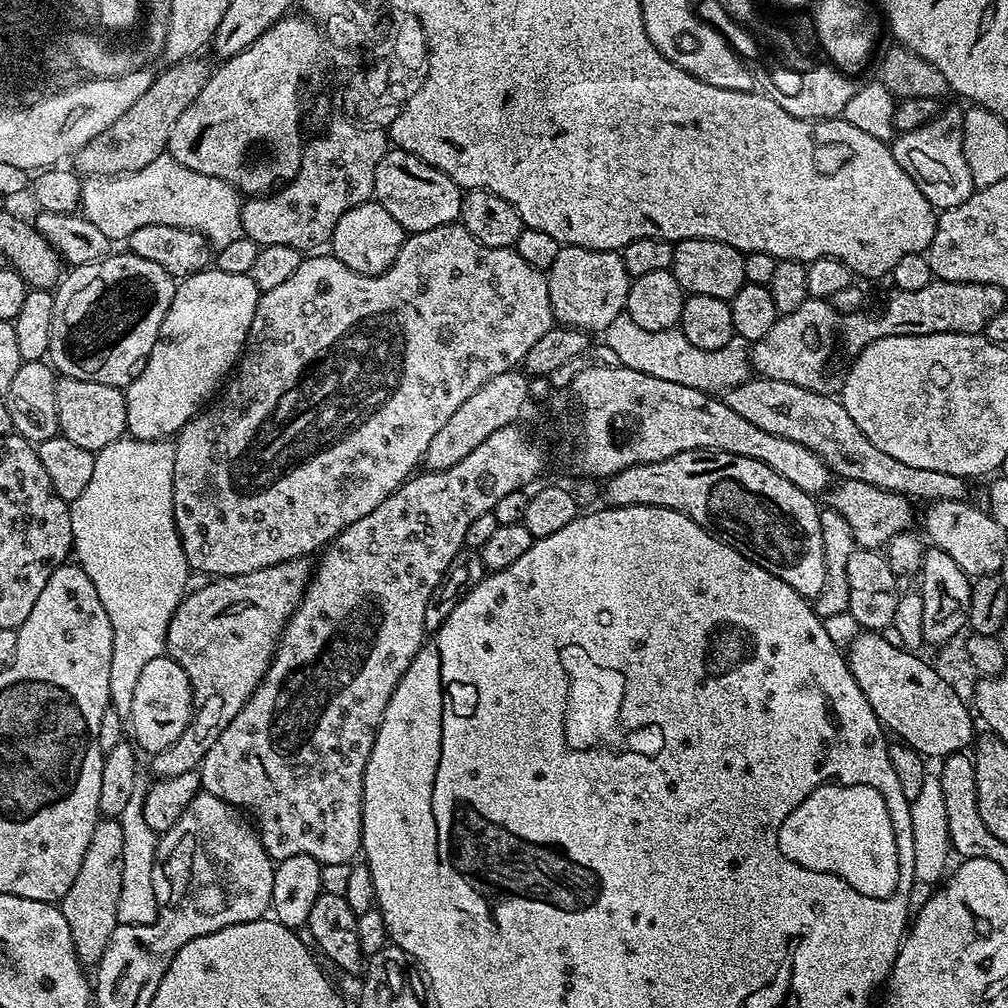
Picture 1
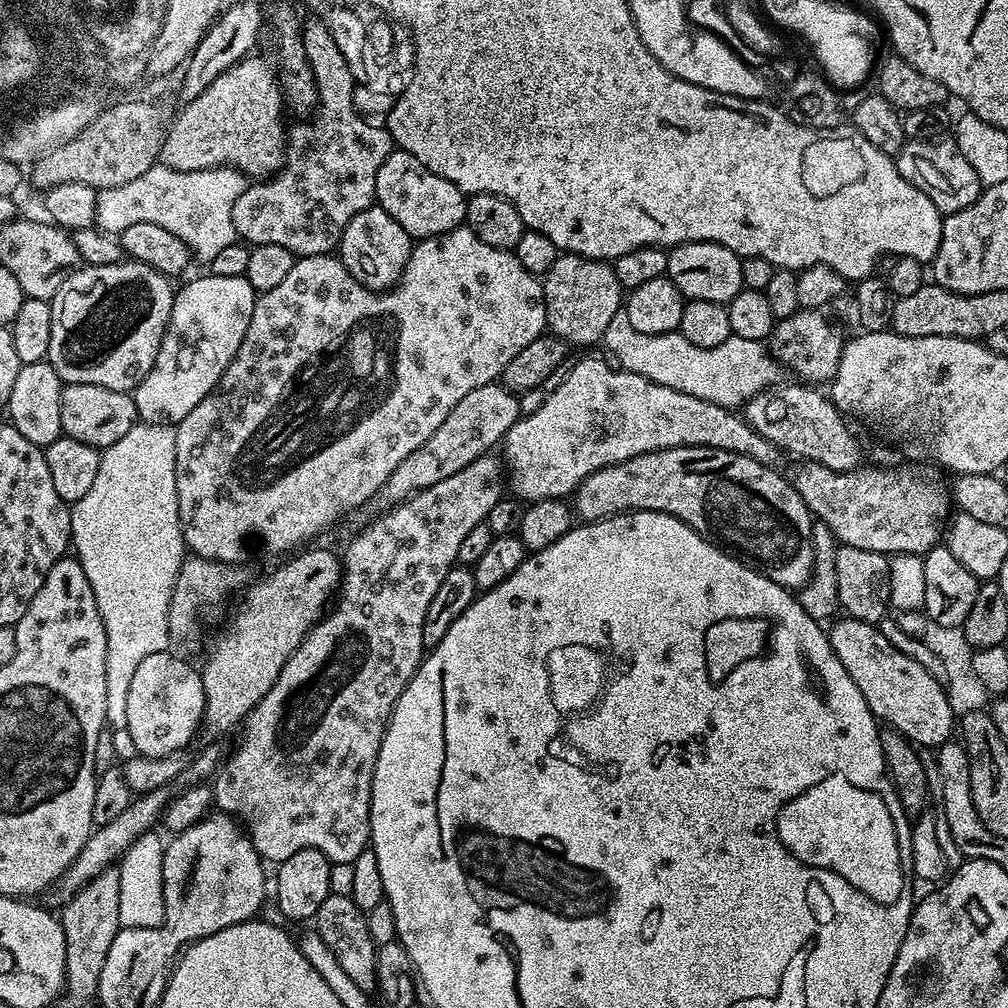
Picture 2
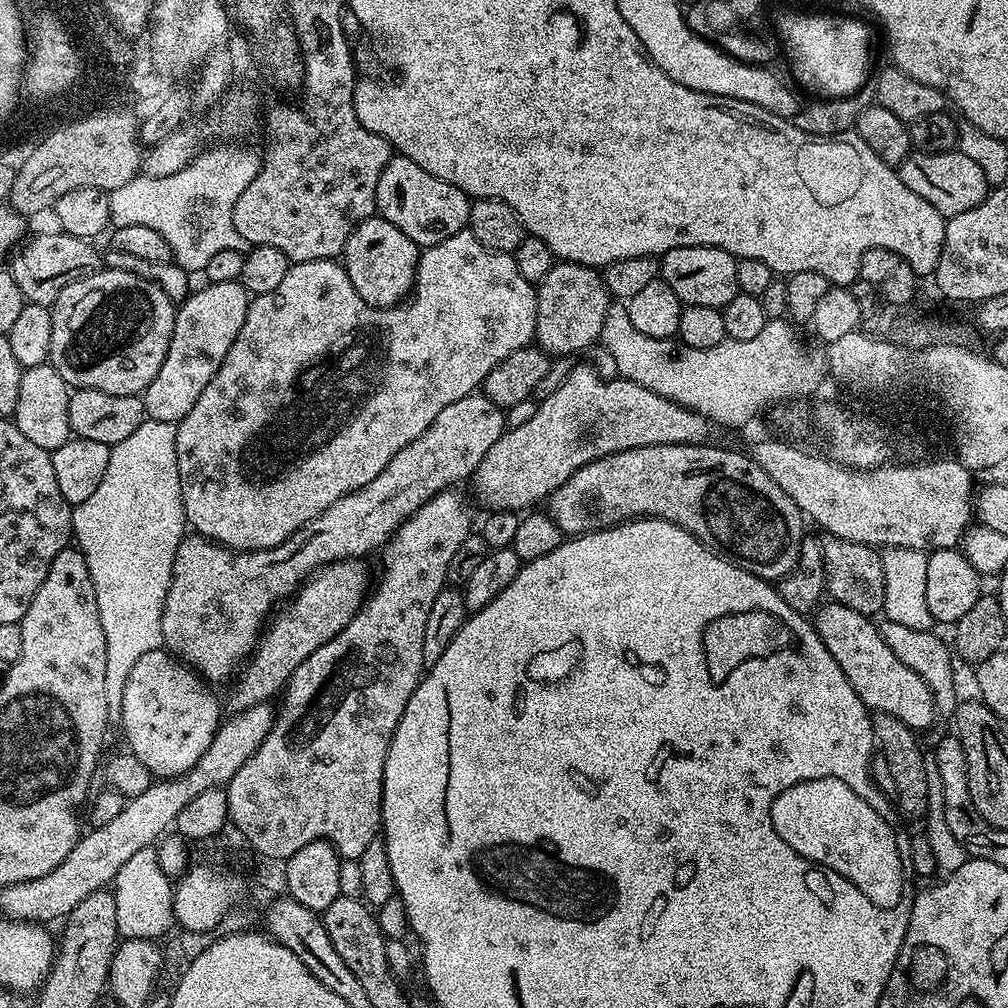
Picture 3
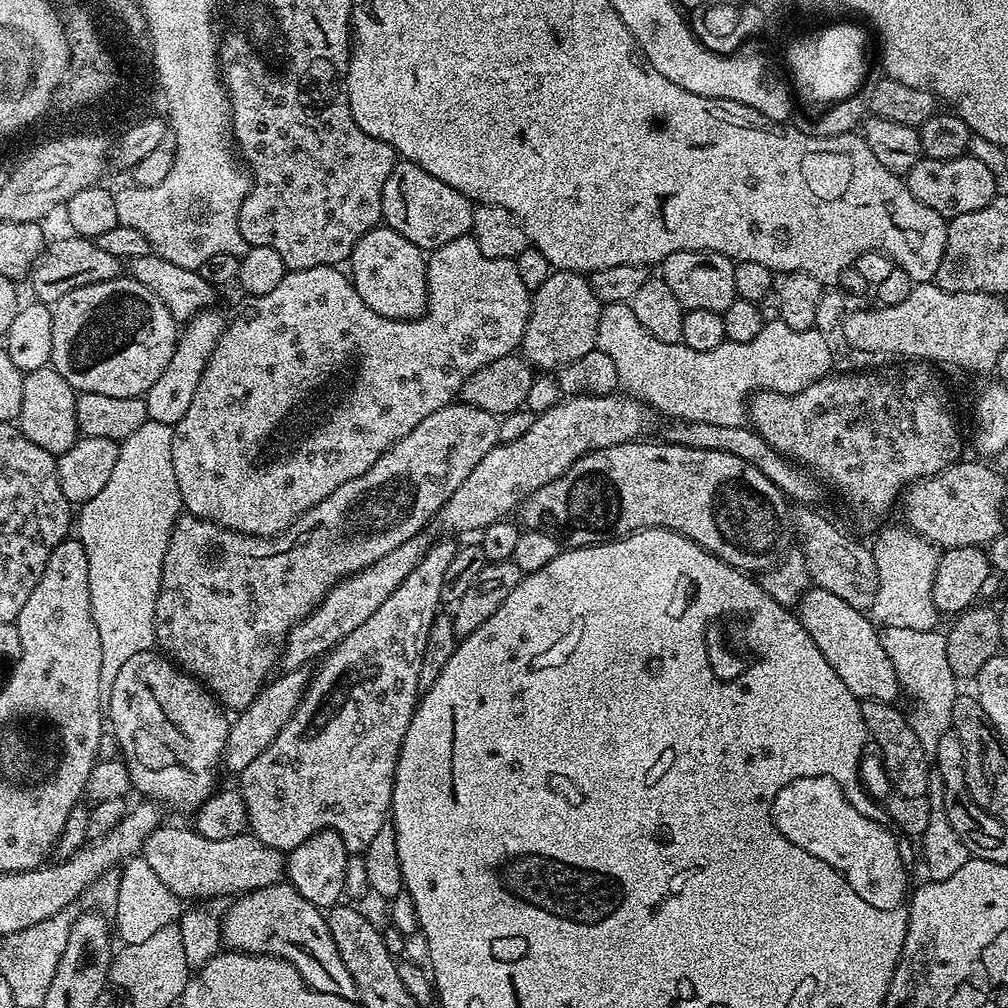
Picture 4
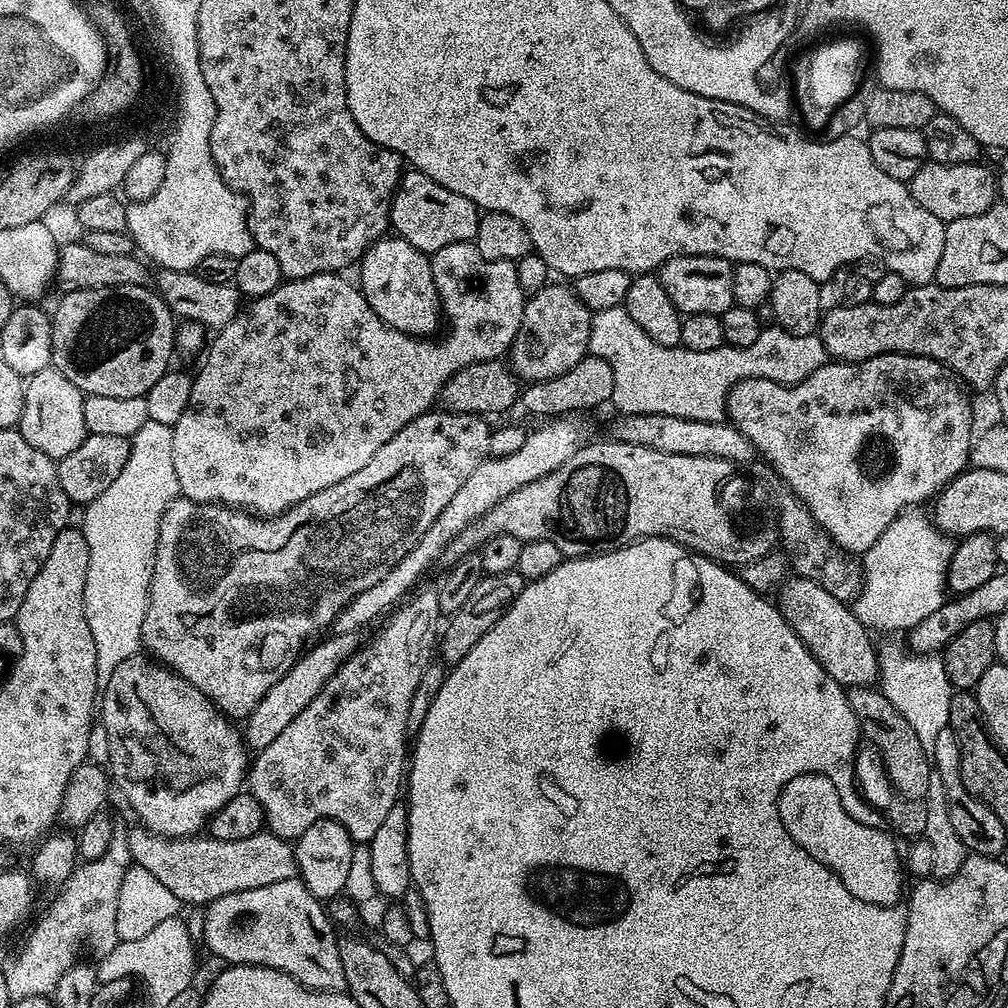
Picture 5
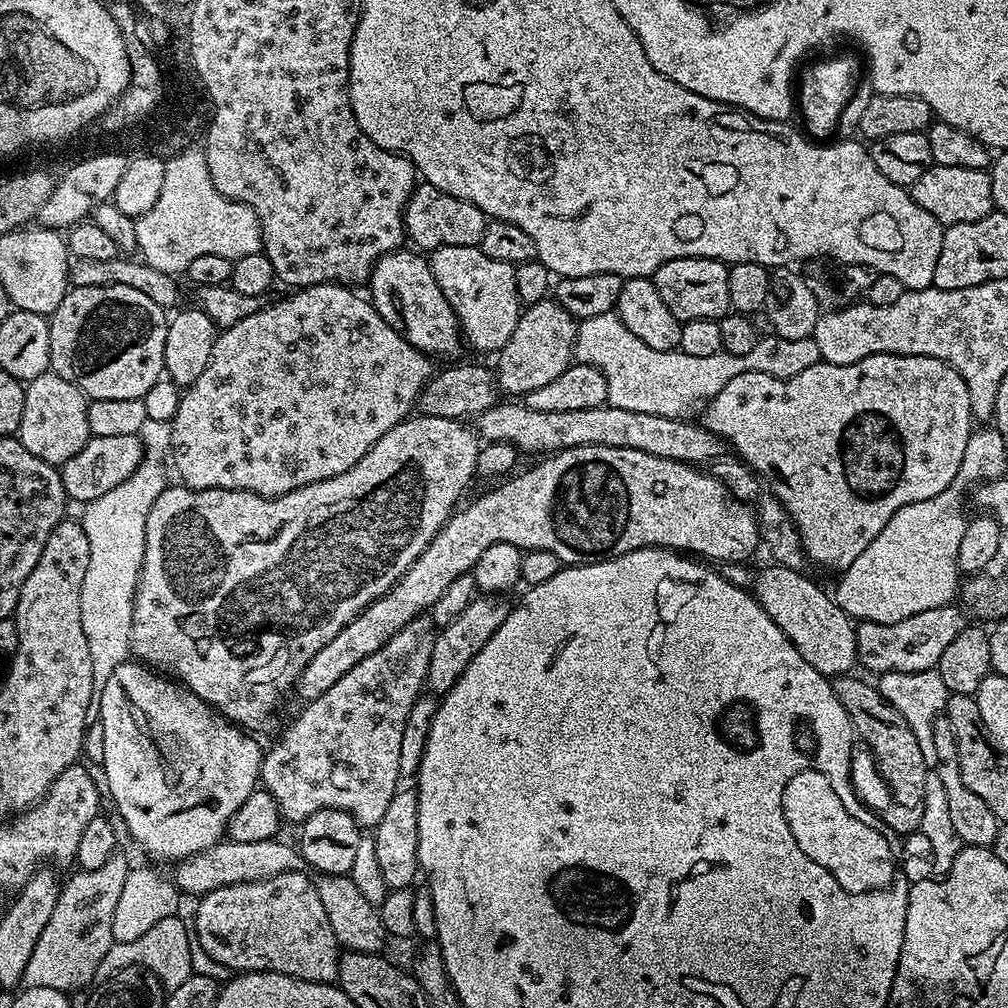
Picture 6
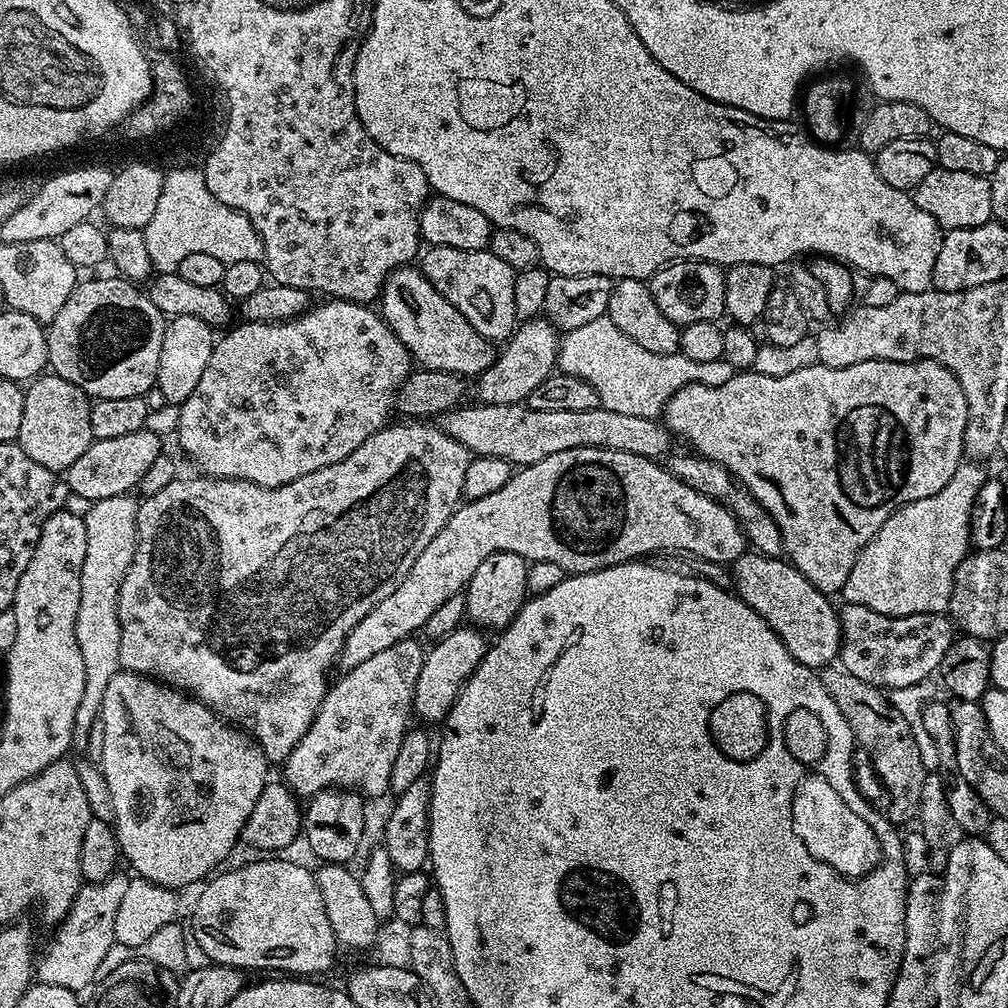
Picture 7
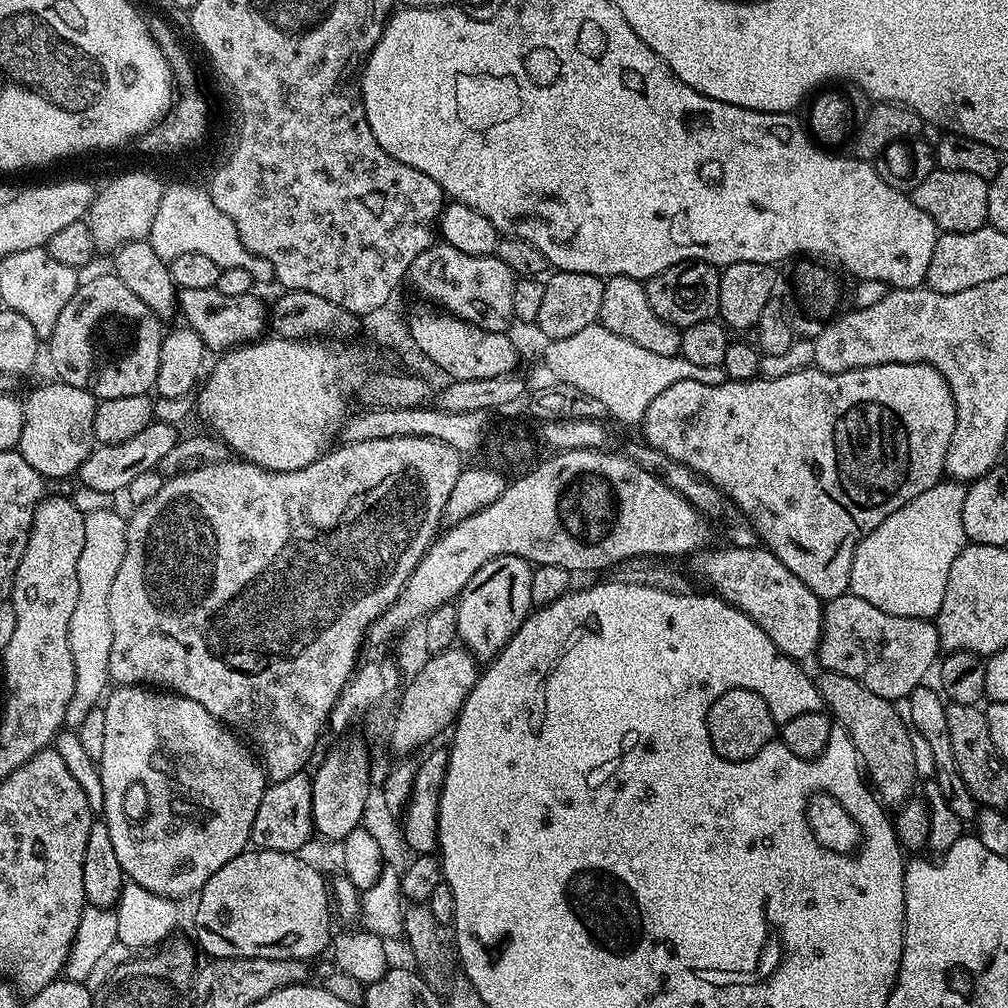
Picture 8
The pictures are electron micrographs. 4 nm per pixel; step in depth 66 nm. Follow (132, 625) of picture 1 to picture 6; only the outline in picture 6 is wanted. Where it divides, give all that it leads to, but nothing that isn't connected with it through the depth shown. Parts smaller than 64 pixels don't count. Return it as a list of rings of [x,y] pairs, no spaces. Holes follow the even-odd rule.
[[[150,420],[142,422],[139,434],[144,444],[144,461],[122,482],[122,486],[114,486],[102,498],[88,501],[83,526],[86,530],[86,542],[90,542],[90,566],[86,569],[86,578],[82,582],[82,631],[86,634],[86,643],[90,646],[90,667],[94,670],[94,689],[106,686],[106,678],[118,670],[129,659],[132,650],[132,611],[138,578],[142,570],[142,558],[146,550],[146,514],[150,514],[150,506],[162,494],[169,483],[164,473],[164,460],[169,459],[172,451],[172,425],[166,420]]]

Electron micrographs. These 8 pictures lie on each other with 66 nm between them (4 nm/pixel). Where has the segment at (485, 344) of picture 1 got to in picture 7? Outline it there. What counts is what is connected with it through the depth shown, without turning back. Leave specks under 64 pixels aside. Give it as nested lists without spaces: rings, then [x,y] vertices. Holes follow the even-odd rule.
[[[429,247],[420,260],[420,269],[438,292],[462,313],[487,340],[507,341],[516,331],[518,321],[514,310],[514,278],[516,273],[502,258],[490,251],[467,252],[453,248]],[[342,300],[342,306],[348,308],[348,314],[344,314],[338,322],[334,318],[332,326],[322,330],[320,342],[316,344],[316,356],[304,356],[304,348],[308,344],[314,346],[316,340],[316,316],[312,316],[312,328],[304,328],[304,334],[238,334],[242,330],[242,322],[229,327],[227,331],[215,341],[215,348],[210,354],[210,360],[206,363],[206,370],[202,373],[202,378],[198,381],[198,386],[191,391],[184,404],[179,405],[180,421],[175,430],[175,435],[180,436],[180,448],[186,455],[192,456],[192,460],[201,468],[203,475],[208,478],[219,478],[221,480],[245,480],[254,482],[258,486],[267,488],[277,488],[283,484],[294,482],[302,474],[314,474],[314,470],[322,470],[322,466],[334,466],[334,462],[342,462],[366,438],[374,435],[377,430],[385,427],[389,421],[389,414],[392,414],[396,392],[401,383],[412,371],[412,359],[408,351],[402,346],[401,340],[388,328],[388,324],[380,314],[367,305],[350,303]]]

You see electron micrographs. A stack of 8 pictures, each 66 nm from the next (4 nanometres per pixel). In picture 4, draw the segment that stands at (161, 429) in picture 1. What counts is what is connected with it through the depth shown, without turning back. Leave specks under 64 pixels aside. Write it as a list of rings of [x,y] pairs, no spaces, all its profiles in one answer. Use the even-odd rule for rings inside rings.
[[[207,310],[192,317],[179,329],[170,363],[166,365],[166,370],[162,370],[158,382],[154,382],[154,386],[150,386],[143,397],[150,420],[174,426],[182,414],[186,414],[194,398],[194,390],[198,390],[198,382],[202,382],[202,370],[206,370],[206,362],[210,362],[210,354],[214,354],[214,346],[225,327],[225,317],[220,317],[216,310]]]

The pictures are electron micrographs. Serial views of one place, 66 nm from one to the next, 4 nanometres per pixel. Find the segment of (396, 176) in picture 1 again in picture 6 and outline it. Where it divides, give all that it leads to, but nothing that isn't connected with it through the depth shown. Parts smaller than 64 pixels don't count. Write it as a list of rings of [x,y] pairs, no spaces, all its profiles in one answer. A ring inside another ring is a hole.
[[[423,182],[417,183],[413,188],[410,198],[404,207],[404,230],[409,241],[413,240],[415,247],[420,250],[435,250],[442,246],[470,246],[477,247],[484,233],[484,225],[486,217],[482,210],[478,210],[478,206],[474,206],[470,202],[466,202],[462,198],[454,198],[450,194],[446,194],[442,190],[438,190],[434,186]]]

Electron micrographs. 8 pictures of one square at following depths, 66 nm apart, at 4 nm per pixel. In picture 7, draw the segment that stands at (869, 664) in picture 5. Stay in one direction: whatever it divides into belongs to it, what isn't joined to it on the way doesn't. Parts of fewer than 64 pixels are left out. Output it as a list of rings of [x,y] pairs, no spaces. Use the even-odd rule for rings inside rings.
[[[755,550],[745,551],[730,568],[730,580],[740,599],[764,619],[766,626],[807,668],[827,668],[840,655],[840,617],[827,595],[819,592],[794,565],[780,556],[763,556]]]

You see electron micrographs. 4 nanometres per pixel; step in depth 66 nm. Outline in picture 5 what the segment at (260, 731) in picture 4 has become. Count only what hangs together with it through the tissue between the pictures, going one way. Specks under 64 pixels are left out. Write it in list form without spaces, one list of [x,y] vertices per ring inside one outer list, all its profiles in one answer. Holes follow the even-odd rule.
[[[337,632],[329,637],[329,640],[316,642],[321,644],[313,643],[294,662],[294,666],[290,666],[290,670],[286,670],[286,674],[282,674],[282,678],[278,678],[270,690],[266,690],[258,706],[254,706],[252,713],[243,721],[242,739],[249,749],[259,750],[270,746],[270,742],[274,742],[274,738],[278,738],[278,734],[282,734],[282,730],[286,730],[286,726],[290,726],[290,722],[294,722],[294,718],[298,718],[298,714],[302,714],[302,710],[306,710],[306,706],[318,698],[322,686],[334,678],[342,662],[350,659],[362,643],[361,637],[355,632]]]

